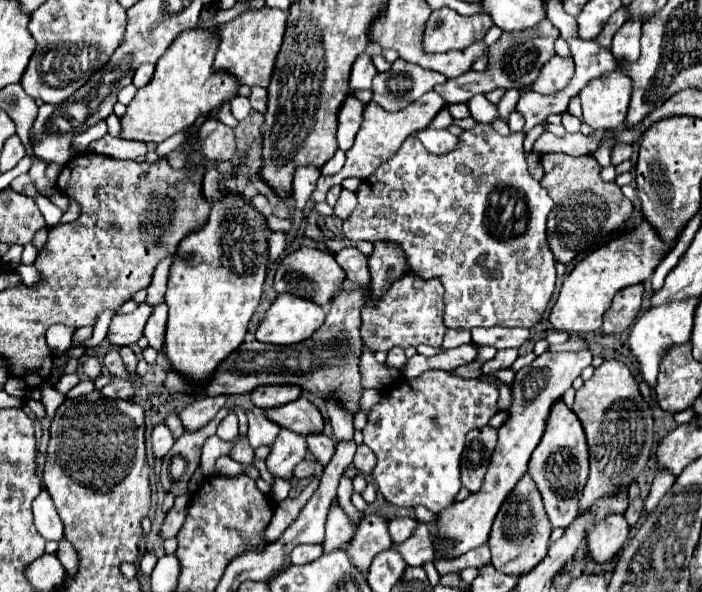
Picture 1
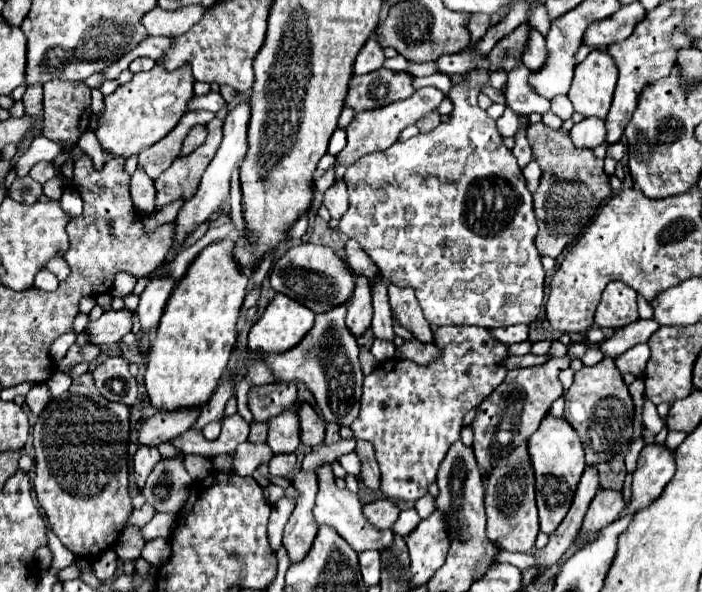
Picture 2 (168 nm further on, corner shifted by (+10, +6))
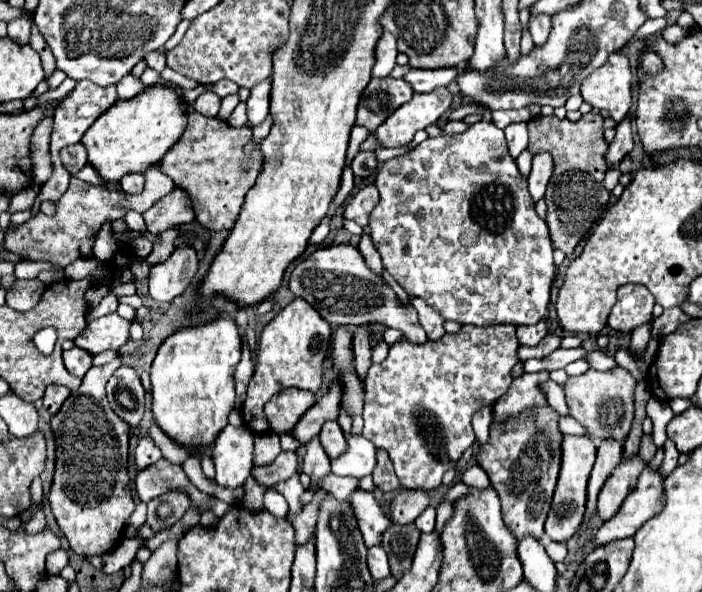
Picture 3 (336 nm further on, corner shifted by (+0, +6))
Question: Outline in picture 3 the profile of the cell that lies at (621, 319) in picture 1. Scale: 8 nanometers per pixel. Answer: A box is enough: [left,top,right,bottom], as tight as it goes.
[609,284,655,332]

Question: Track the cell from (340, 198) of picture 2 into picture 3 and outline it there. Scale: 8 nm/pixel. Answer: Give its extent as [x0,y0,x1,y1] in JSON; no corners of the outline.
[343,184,379,228]

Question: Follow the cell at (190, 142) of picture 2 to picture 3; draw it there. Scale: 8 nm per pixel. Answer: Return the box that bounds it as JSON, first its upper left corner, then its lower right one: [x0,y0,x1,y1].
[159,104,263,232]

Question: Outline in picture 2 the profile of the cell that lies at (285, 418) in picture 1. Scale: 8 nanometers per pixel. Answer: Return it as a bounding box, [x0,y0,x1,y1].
[295,404,325,448]

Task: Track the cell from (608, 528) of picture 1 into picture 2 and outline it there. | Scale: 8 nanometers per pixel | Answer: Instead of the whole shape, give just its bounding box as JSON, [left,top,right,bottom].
[583,490,625,534]

